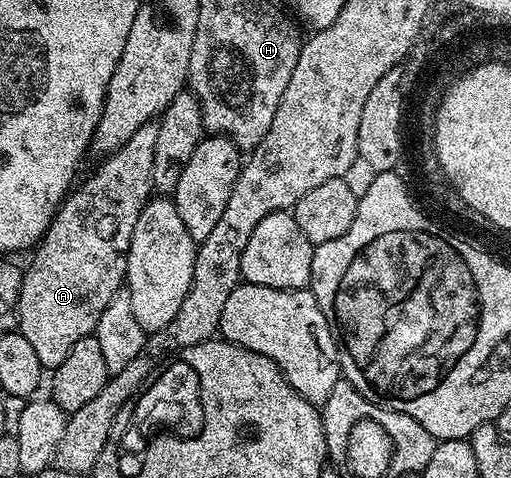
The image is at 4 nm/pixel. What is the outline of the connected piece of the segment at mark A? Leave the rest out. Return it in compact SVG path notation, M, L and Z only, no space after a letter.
M157 122L145 123L140 125L140 129L136 129L136 133L132 133L132 137L128 137L128 141L124 141L124 145L118 151L109 152L105 156L106 159L86 180L79 182L62 200L62 206L59 207L54 220L51 221L46 234L42 236L37 244L34 256L30 259L30 264L25 264L22 272L22 284L20 285L20 297L18 298L18 326L17 330L22 333L25 340L32 345L40 365L44 369L53 369L60 365L60 361L64 361L64 357L68 357L68 353L72 353L72 345L76 345L76 341L80 341L84 337L93 335L94 330L98 328L100 321L100 313L104 313L104 309L108 309L108 301L112 301L112 297L117 291L123 290L124 280L126 277L126 254L130 252L130 242L132 241L132 233L136 229L136 221L138 214L145 209L147 203L152 198L152 155L156 149L156 135L158 133Z

